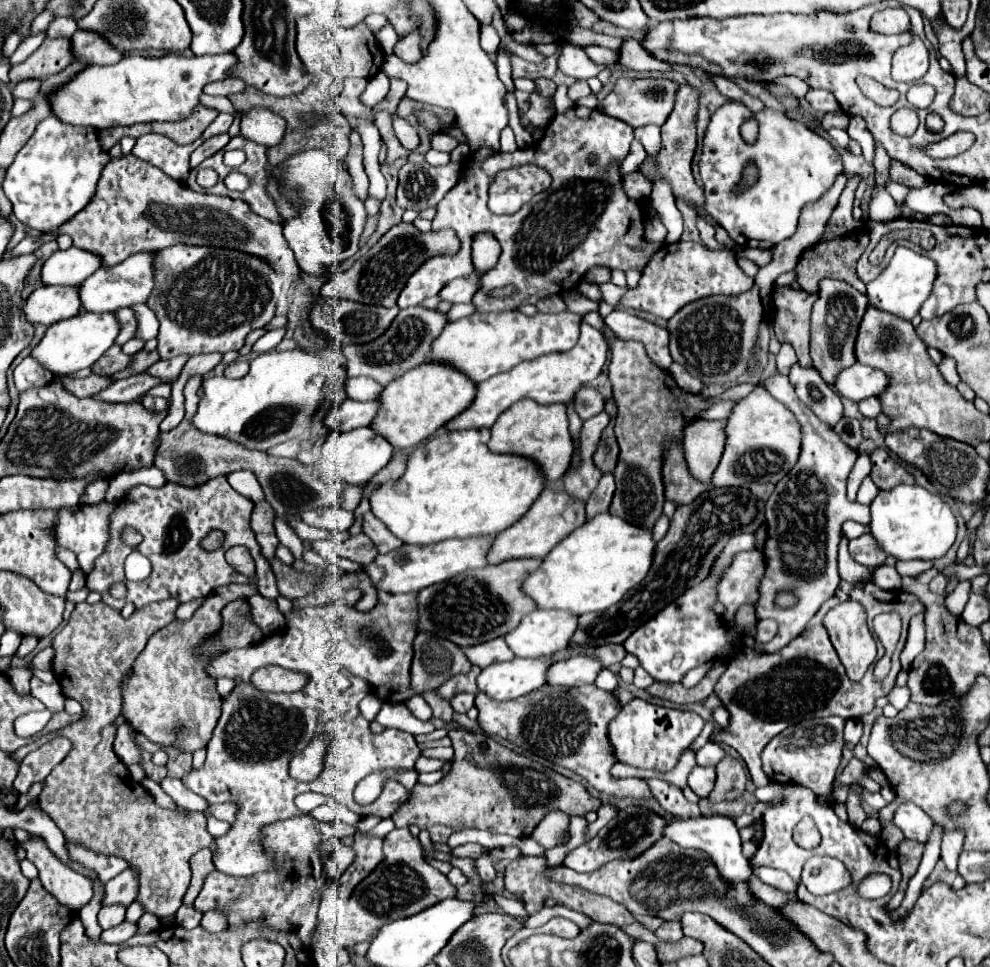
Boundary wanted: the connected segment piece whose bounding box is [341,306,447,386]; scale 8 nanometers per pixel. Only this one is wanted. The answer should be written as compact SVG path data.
M411 306L397 314L389 330L375 340L373 344L365 346L343 346L343 354L347 358L347 374L349 376L371 376L379 384L387 386L397 376L405 374L407 370L419 366L425 356L431 352L433 340L441 334L441 330L447 324L447 314L435 310L435 308L423 308L423 306Z

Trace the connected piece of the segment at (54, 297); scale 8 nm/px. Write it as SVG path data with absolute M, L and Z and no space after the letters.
M41 286L25 302L25 316L45 326L73 318L79 310L79 286Z

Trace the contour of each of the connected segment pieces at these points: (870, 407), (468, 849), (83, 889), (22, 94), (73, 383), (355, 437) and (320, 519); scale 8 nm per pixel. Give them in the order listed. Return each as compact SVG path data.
M871 398L871 400L863 400L859 402L859 410L863 416L867 418L877 418L881 414L881 400L879 398Z
M467 843L457 848L451 849L450 854L453 857L460 857L460 858L471 858L471 859L478 859L483 853L485 853L486 848L479 844L475 843Z
M33 836L31 840L17 846L27 850L27 858L37 866L39 880L45 890L51 892L51 896L55 896L71 912L77 914L87 904L87 900L91 900L91 882L85 876L67 870L59 860L55 860L51 850L45 848L43 840Z
M25 80L23 84L15 84L13 86L13 96L15 98L27 98L27 100L33 100L37 94L39 94L39 80Z
M91 374L87 378L63 378L61 380L65 384L67 390L71 390L75 396L79 398L87 398L87 396L95 396L101 390L105 390L107 386L111 386L115 380L109 376L97 376Z
M355 428L351 432L335 432L329 436L325 446L321 448L321 460L315 464L315 470L323 480L343 480L347 484L365 484L371 476L375 476L381 468L387 466L395 448L373 428Z
M315 508L301 512L301 518L315 528L323 528L329 532L345 532L353 526L355 514L343 508Z

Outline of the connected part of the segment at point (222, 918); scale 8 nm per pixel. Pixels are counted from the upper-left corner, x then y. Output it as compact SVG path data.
M215 908L215 910L209 910L203 914L203 920L201 920L201 926L209 928L211 932L219 932L223 928L227 928L227 914L223 908Z

